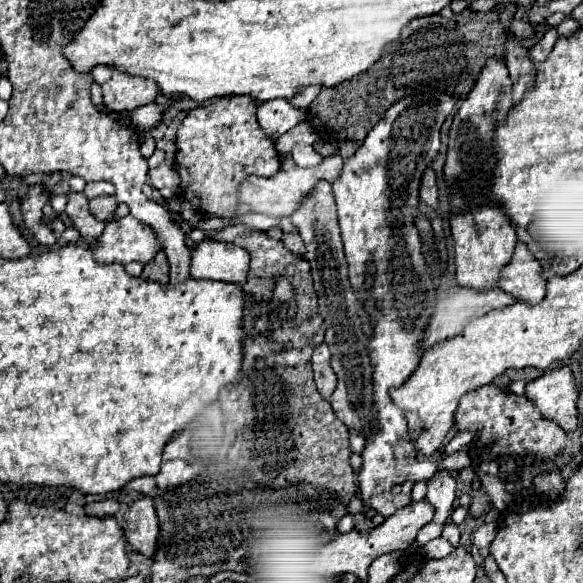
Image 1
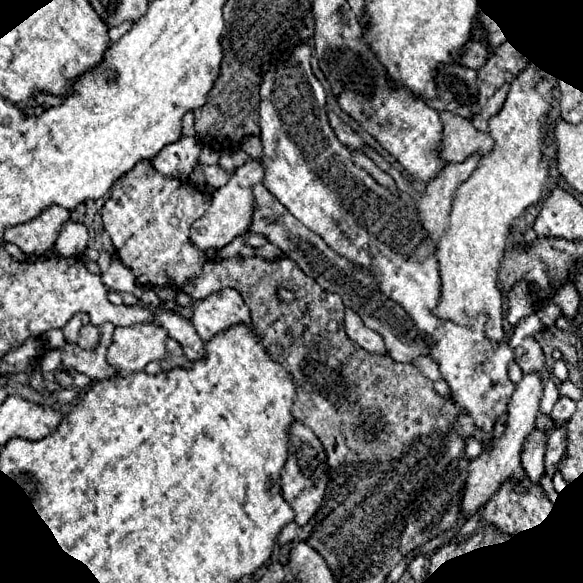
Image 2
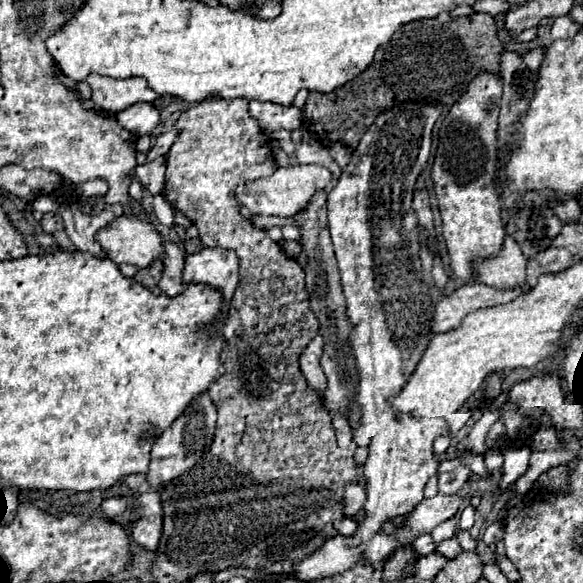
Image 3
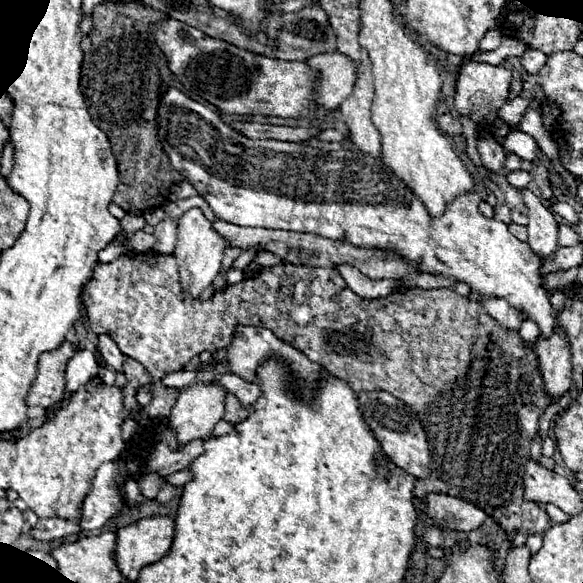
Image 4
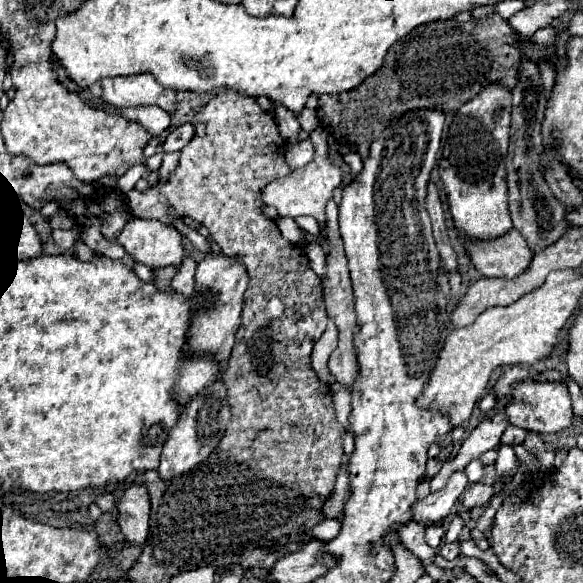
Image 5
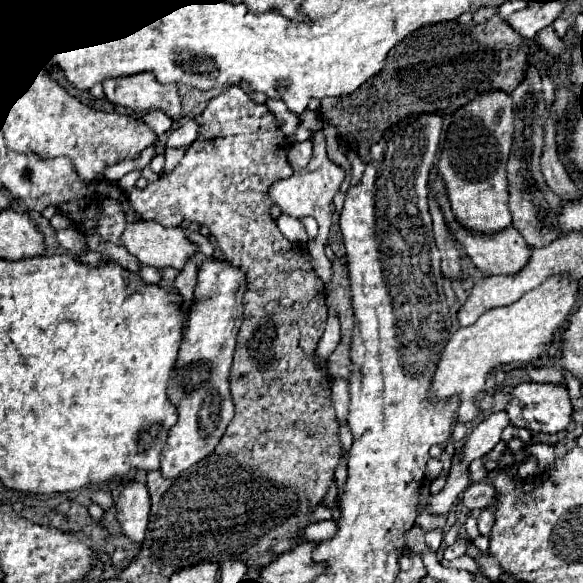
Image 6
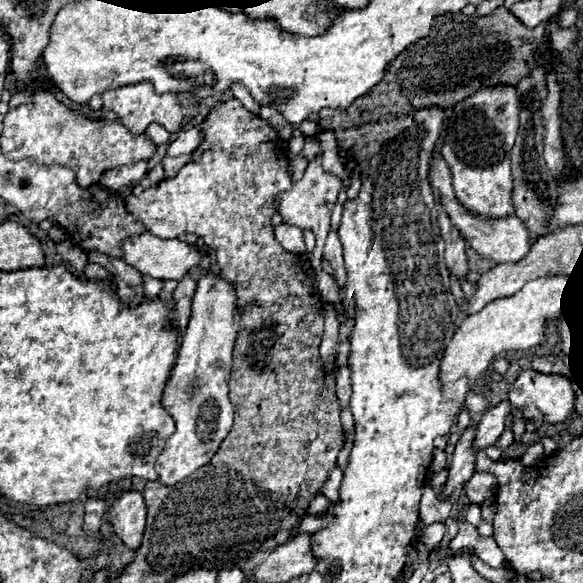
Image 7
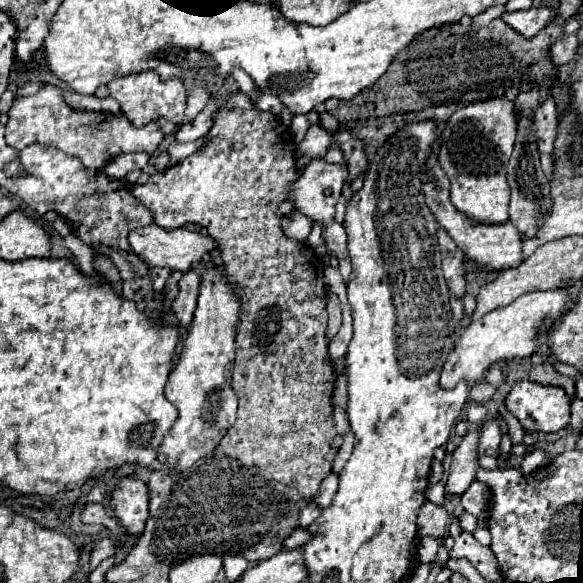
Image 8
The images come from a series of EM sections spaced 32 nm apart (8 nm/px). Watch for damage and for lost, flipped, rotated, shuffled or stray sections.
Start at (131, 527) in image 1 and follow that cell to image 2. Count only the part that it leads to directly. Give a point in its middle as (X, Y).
(308, 566)

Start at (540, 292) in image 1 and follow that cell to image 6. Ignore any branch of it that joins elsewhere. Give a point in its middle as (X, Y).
(495, 254)

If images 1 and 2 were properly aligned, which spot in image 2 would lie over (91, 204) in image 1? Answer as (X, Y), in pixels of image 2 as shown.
(79, 343)

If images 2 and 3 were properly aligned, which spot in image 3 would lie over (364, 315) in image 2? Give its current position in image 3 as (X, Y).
(326, 355)

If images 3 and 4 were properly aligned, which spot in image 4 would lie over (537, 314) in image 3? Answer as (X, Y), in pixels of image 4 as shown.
(395, 58)

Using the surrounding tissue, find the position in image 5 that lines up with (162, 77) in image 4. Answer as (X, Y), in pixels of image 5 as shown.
(452, 99)

